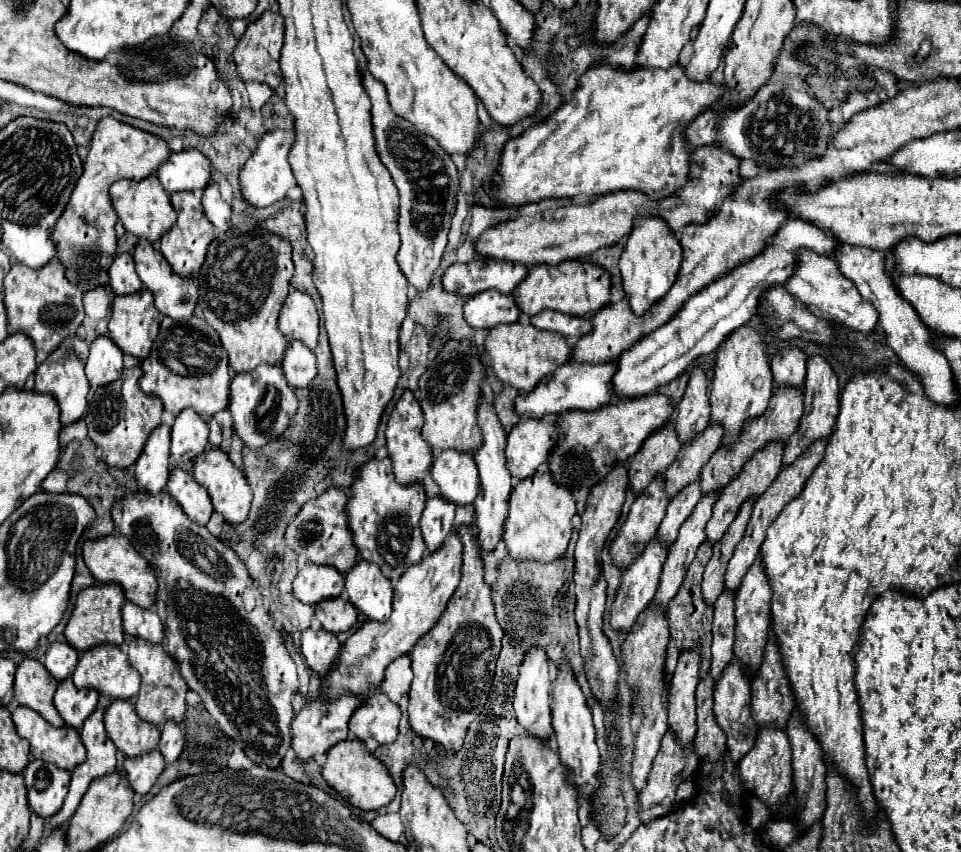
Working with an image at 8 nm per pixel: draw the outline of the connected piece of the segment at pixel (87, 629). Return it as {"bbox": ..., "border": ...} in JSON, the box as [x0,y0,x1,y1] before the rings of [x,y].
{"bbox":[65,583,125,653],"border":[[[101,583],[101,585],[91,585],[81,589],[75,601],[75,609],[71,611],[69,623],[65,627],[65,639],[69,641],[69,645],[75,647],[79,653],[101,643],[121,645],[123,643],[121,603],[125,603],[125,597],[121,587],[117,587],[117,583]]]}

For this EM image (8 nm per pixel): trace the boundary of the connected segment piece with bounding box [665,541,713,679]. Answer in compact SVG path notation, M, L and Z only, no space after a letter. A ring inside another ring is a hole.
M709 541L701 543L687 575L685 575L685 581L683 585L679 587L677 595L671 599L669 603L669 627L671 627L671 643L667 647L667 661L665 661L665 669L667 669L667 675L671 677L673 671L675 671L675 665L677 665L677 657L683 649L693 649L695 645L701 645L701 651L703 651L703 659L701 659L701 679L705 675L705 671L709 669L711 665L711 655L709 655L709 627L711 627L711 621L713 621L713 605L711 603L705 603L703 599L703 591L701 591L701 579L703 579L703 571L707 567L707 561L711 559L711 551L713 551L713 545L709 545Z

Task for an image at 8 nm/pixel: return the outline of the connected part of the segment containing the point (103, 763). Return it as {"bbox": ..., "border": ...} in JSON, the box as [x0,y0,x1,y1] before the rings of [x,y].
{"bbox":[51,707,117,827],"border":[[[97,707],[97,709],[87,717],[87,721],[85,721],[85,725],[83,725],[83,729],[81,729],[81,737],[83,737],[83,743],[85,743],[85,747],[87,747],[87,761],[81,763],[81,765],[77,765],[77,769],[73,771],[73,775],[71,775],[71,785],[69,785],[69,793],[67,793],[67,797],[65,797],[65,803],[63,803],[61,811],[59,811],[55,817],[51,817],[51,827],[61,827],[61,825],[65,825],[65,823],[73,817],[77,805],[81,803],[81,797],[85,795],[89,783],[91,783],[95,777],[101,777],[101,775],[105,775],[105,773],[113,773],[113,771],[115,771],[115,763],[117,763],[115,753],[117,753],[117,747],[111,743],[111,739],[107,739],[107,731],[105,731],[103,717],[105,717],[105,707]]]}

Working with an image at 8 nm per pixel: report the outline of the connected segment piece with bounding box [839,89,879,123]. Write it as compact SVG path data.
M855 89L855 91L847 93L847 97L841 103L839 111L843 115L843 121L847 123L855 113L859 113L863 109L869 109L869 107L877 107L877 103L879 103L879 95L877 95L875 89L871 89L871 91L859 91L859 89Z

